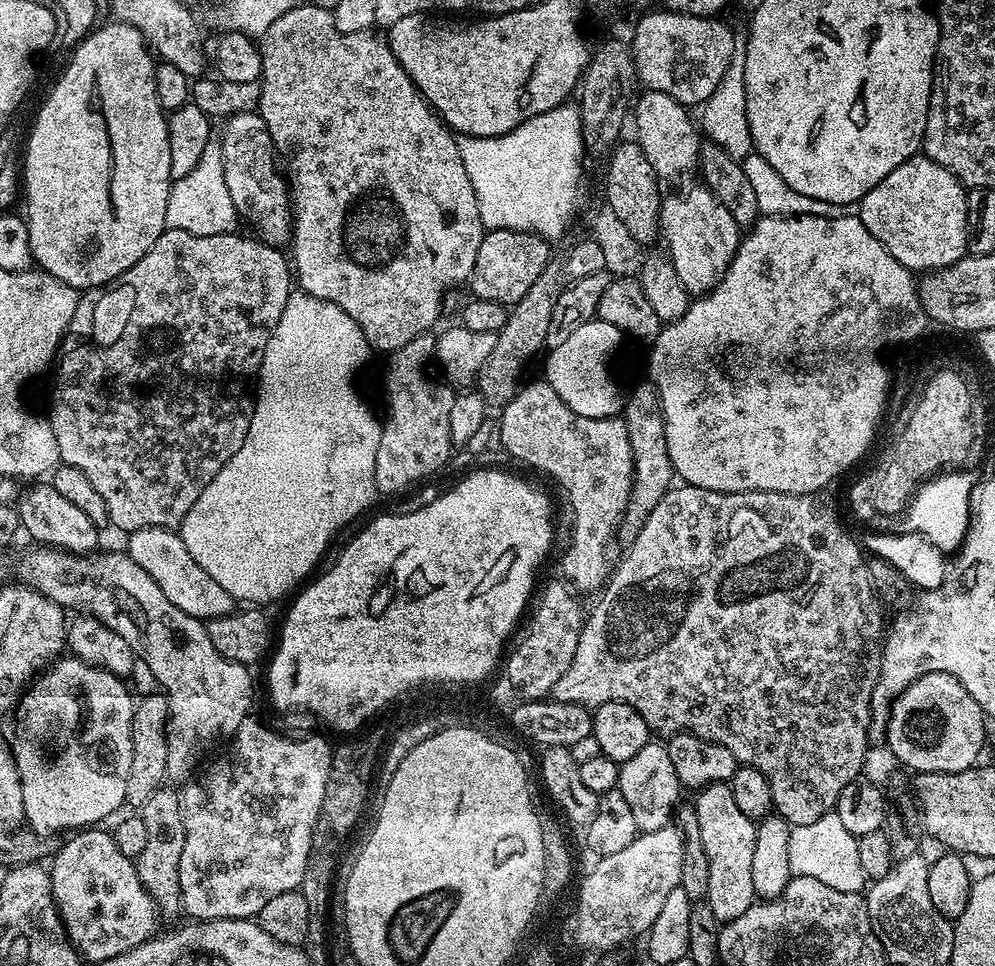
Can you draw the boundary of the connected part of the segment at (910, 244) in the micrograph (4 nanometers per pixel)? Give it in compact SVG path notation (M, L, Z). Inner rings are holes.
M917 154L906 162L899 164L874 190L870 190L860 199L860 220L886 246L886 250L893 258L909 270L916 268L928 268L924 270L935 270L944 268L948 264L958 262L968 252L968 192L960 179L950 170L938 166L928 156Z

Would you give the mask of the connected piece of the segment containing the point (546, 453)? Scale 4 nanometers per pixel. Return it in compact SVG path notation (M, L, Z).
M547 382L539 383L525 383L516 397L499 409L498 444L509 457L553 476L564 487L564 496L572 511L572 537L560 560L564 567L563 579L576 590L598 590L605 585L613 567L611 546L618 540L622 513L632 493L628 427L620 418L607 416L599 420L574 414Z

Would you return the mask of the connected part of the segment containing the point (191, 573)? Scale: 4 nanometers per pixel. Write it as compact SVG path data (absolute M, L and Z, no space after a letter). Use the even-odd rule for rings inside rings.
M162 527L138 529L127 540L128 556L138 562L138 566L142 566L142 570L146 570L146 574L150 574L154 582L158 582L158 586L162 586L162 594L166 594L166 598L170 598L170 602L174 602L178 610L186 610L186 614L190 614L195 620L205 622L237 611L236 599L226 594L226 590L222 590L222 586L218 586L218 582L214 582L214 578L210 578L210 574L206 574L206 570L202 570L202 566L198 566L194 558L190 558L186 542L182 542L175 531Z

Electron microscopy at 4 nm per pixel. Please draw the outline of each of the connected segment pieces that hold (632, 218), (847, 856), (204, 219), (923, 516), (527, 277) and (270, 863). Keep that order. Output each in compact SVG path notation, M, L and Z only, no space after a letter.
M617 143L611 149L608 160L608 173L604 180L608 185L604 188L606 204L613 208L618 220L626 226L633 239L640 246L652 244L661 235L660 231L660 192L661 181L656 175L654 166L646 158L644 151L640 149L639 143L632 144Z
M835 811L825 812L818 822L793 827L790 834L790 866L793 876L818 878L818 882L826 882L826 886L839 892L859 893L866 884L862 862L858 859L858 837L842 826Z
M209 142L202 150L202 158L186 178L175 181L166 202L166 225L169 228L186 230L195 236L209 236L223 232L236 232L238 213L226 190L226 170L222 162L219 143Z
M964 470L944 472L926 480L917 489L906 510L909 529L925 536L945 554L957 551L963 544L971 519L971 497L978 484L974 473L960 471Z
M505 228L485 231L482 246L478 246L478 258L474 258L474 270L470 277L471 295L505 306L517 304L522 294L526 294L526 290L530 290L534 282L538 282L538 274L542 274L542 270L549 267L548 248L549 241L543 236L535 236L532 232Z
M250 714L245 720L243 720L238 726L238 730L232 733L230 739L227 741L228 749L205 770L201 771L199 775L195 777L191 782L185 783L182 788L182 815L184 817L184 845L182 846L182 862L178 866L178 882L180 883L180 907L183 915L188 915L196 922L211 922L213 920L251 920L259 917L262 906L266 906L266 902L270 902L270 898L276 898L278 894L286 894L287 892L295 892L299 889L302 881L304 881L304 875L306 874L306 866L308 865L308 859L310 858L310 850L312 849L312 835L316 829L316 823L318 822L318 814L322 810L322 802L324 801L324 795L326 794L326 782L328 781L328 775L332 769L332 754L334 751L333 745L330 746L320 736L308 736L305 740L283 740L278 733L272 728L267 728L260 720L255 720L255 715Z

